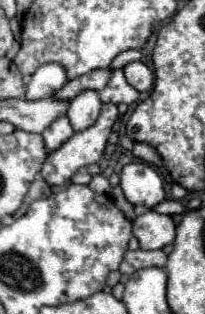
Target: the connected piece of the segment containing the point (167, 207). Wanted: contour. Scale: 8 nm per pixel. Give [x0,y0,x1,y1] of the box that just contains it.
[155,200,185,216]

